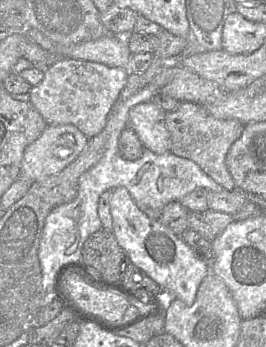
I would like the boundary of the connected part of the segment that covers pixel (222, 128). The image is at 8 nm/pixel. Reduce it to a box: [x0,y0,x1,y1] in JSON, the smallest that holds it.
[165,102,245,190]

